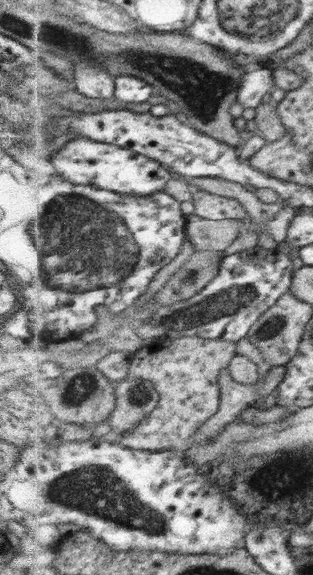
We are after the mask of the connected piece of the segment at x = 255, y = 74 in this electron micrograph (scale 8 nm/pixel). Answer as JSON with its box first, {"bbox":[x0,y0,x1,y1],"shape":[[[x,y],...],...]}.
{"bbox":[238,67,277,109],"shape":[[[258,67],[245,74],[238,102],[245,108],[252,107],[258,109],[265,101],[265,95],[272,93],[277,88],[276,85],[273,70],[268,67]]]}

